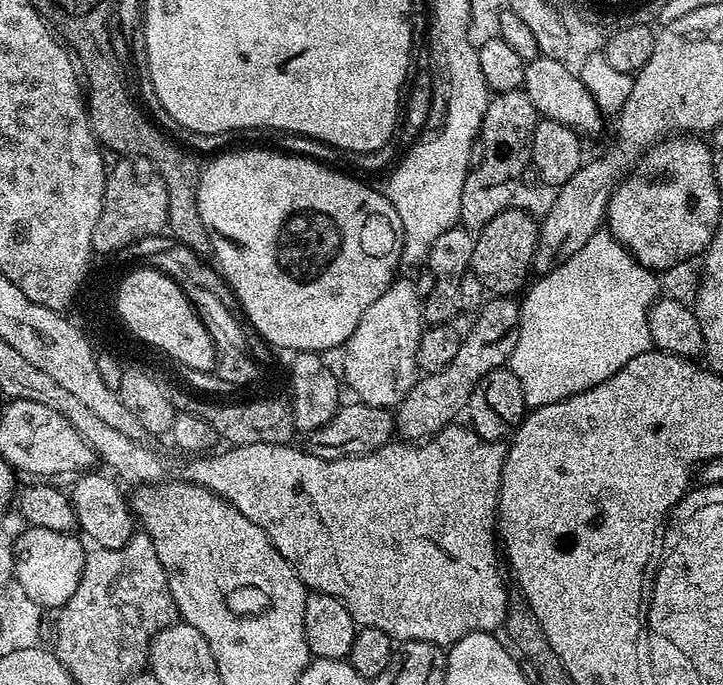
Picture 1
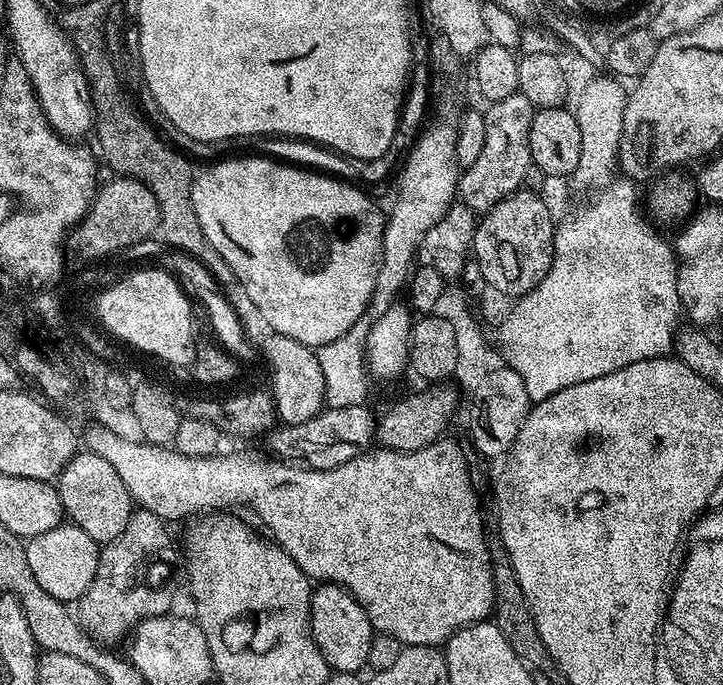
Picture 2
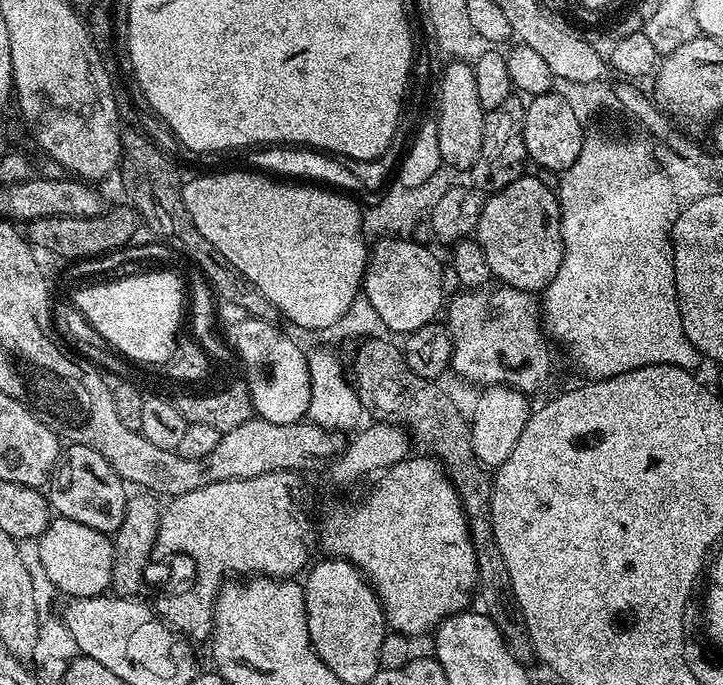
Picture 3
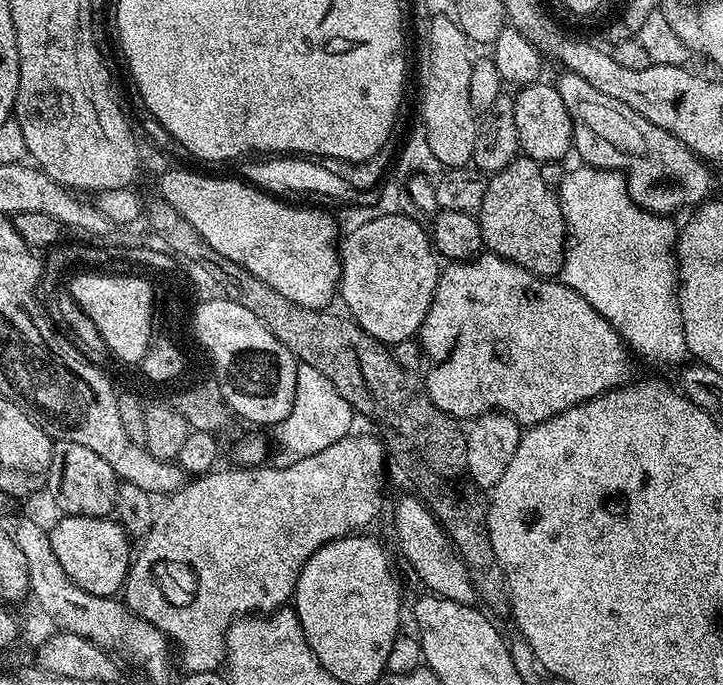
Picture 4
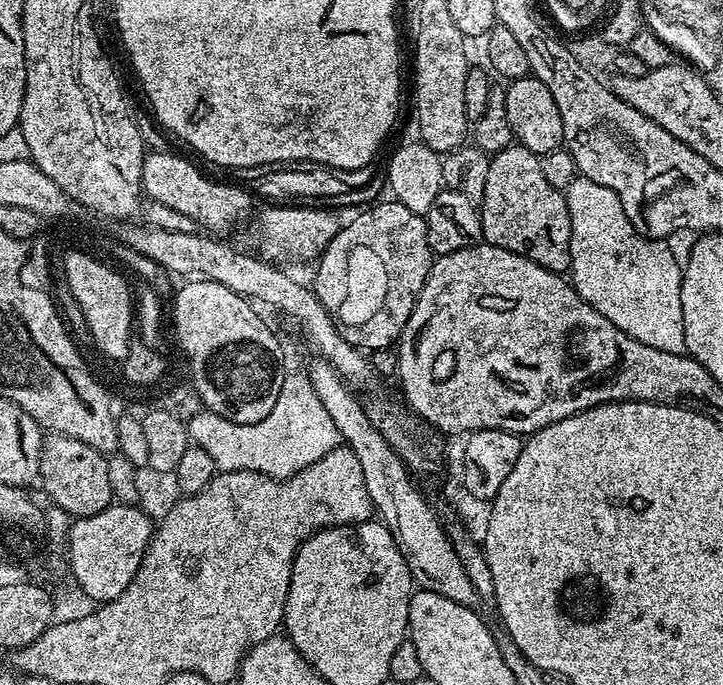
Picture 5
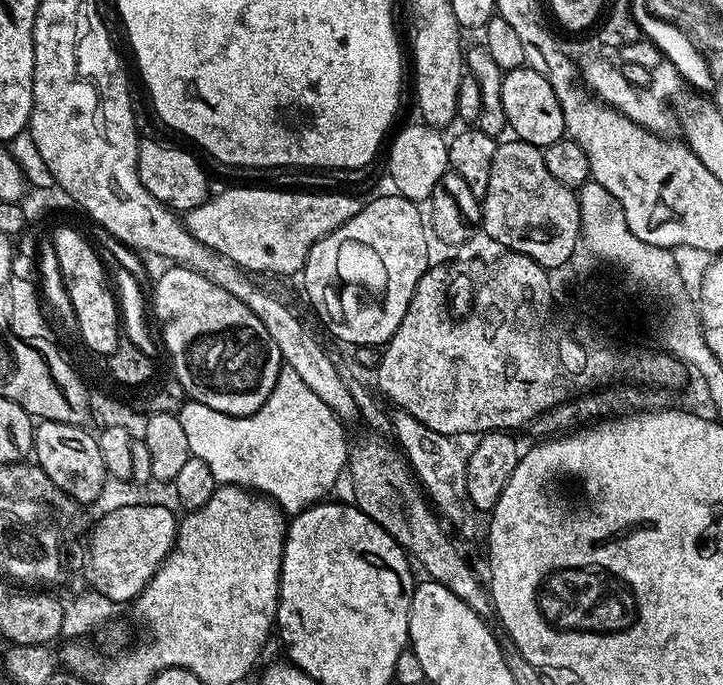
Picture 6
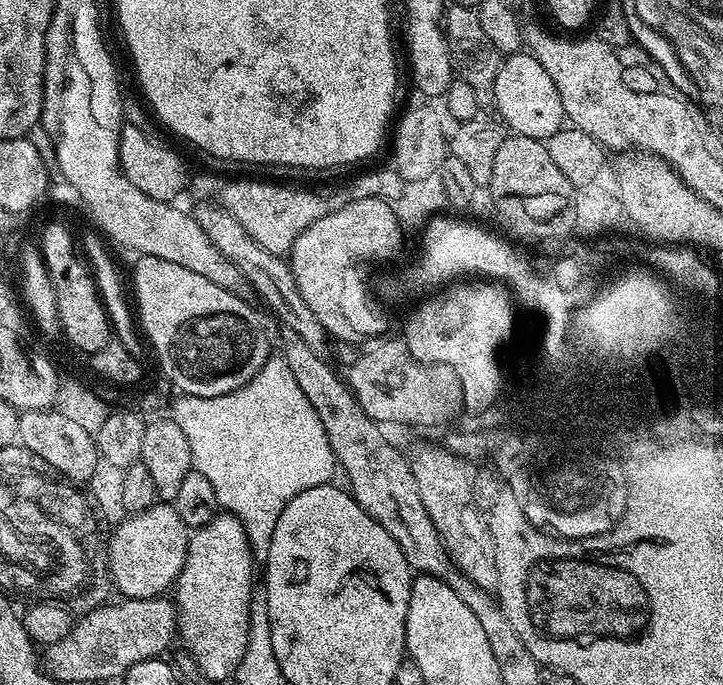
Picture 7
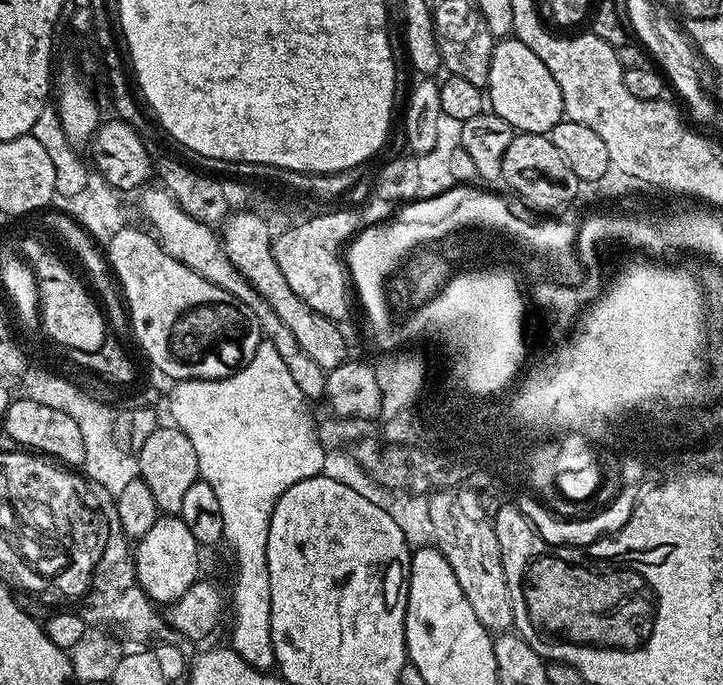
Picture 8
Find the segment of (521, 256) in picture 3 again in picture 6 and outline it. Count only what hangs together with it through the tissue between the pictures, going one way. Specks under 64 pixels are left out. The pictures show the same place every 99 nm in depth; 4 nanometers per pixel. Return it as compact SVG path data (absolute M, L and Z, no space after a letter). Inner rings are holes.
M505 139L497 143L494 162L490 162L490 186L486 186L486 194L482 198L482 232L490 239L497 240L501 244L501 249L521 252L544 268L561 266L574 254L582 240L580 202L577 193L562 186L558 178L550 175L550 170L546 170L541 149L535 148L533 144L527 144L524 140Z

